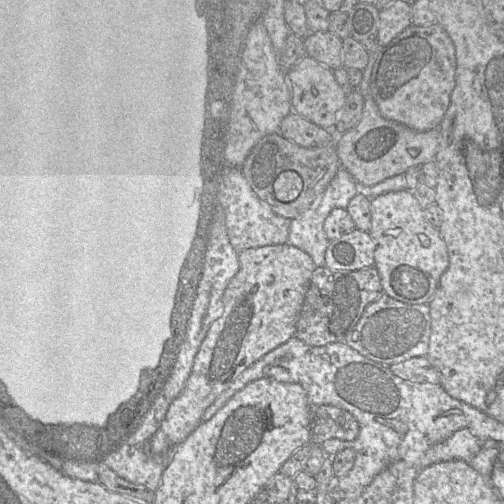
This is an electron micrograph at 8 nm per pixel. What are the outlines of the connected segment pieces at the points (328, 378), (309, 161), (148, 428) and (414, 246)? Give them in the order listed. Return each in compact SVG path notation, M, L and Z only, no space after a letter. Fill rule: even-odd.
M293 336L287 342L276 347L247 369L245 369L232 383L232 385L222 392L217 399L205 410L202 421L209 420L214 414L221 409L238 391L243 389L248 383L261 379L261 378L273 378L281 382L298 383L307 393L311 408L313 406L323 405L321 402L321 396L325 394L328 396L339 396L337 391L344 391L352 389L354 392L362 391L364 389L364 383L368 387L374 387L372 383L364 378L364 367L377 372L377 368L385 372L385 368L389 368L390 365L381 364L370 360L358 351L351 348L344 342L330 343L324 346L312 346L306 344L297 336Z
M274 132L258 141L240 169L255 194L266 202L274 213L288 219L295 219L307 211L322 195L341 167L335 143L318 147L302 147L283 137L279 132ZM287 170L296 171L301 176L303 189L295 200L282 202L275 197L273 184L277 176Z
M164 394L160 395L135 434L103 463L106 463L111 470L125 480L143 484L156 490L161 484L163 471L168 464L171 453L166 456L153 456L150 452L149 442L160 429L171 403L172 401L169 401Z
M403 189L388 192L371 199L371 228L370 235L375 241L374 267L378 270L383 291L390 297L407 304L425 304L433 298L443 273L449 265L449 254L445 241L439 229L431 225L412 191ZM392 229L392 235L386 235L386 230ZM419 234L425 234L430 239L429 246L423 246Z

